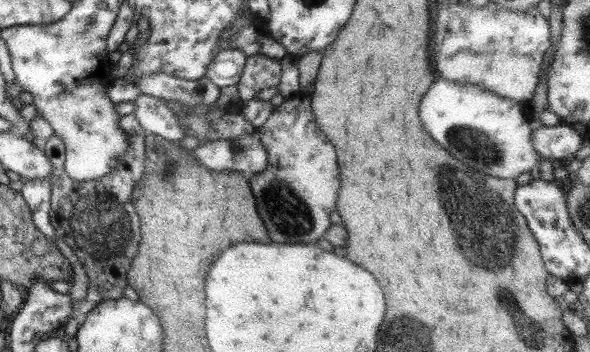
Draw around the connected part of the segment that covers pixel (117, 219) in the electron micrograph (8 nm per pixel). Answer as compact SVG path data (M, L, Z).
M133 114L119 116L119 128L127 133L128 145L124 155L118 160L115 168L112 168L105 176L92 181L73 181L64 171L64 145L58 136L51 135L40 147L44 155L50 160L51 172L48 181L51 184L51 226L55 228L55 234L61 236L63 242L73 250L77 260L81 262L86 277L89 278L86 295L81 301L72 301L72 312L70 317L82 317L96 304L104 300L115 300L121 298L123 288L128 285L126 276L130 269L132 260L136 255L140 241L140 218L137 218L136 210L133 210L131 193L135 183L141 180L144 173L145 162L145 136L147 132L137 123Z

